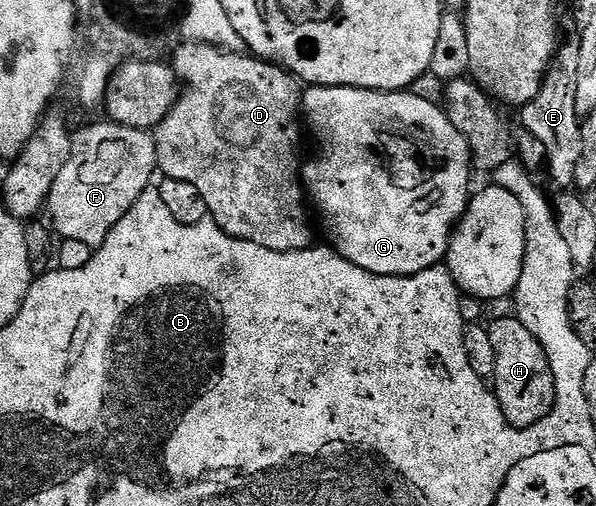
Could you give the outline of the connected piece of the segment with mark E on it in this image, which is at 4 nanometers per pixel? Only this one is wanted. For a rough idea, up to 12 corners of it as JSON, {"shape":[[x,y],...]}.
{"shape":[[577,36],[561,42],[521,128],[558,187],[580,163]]}

